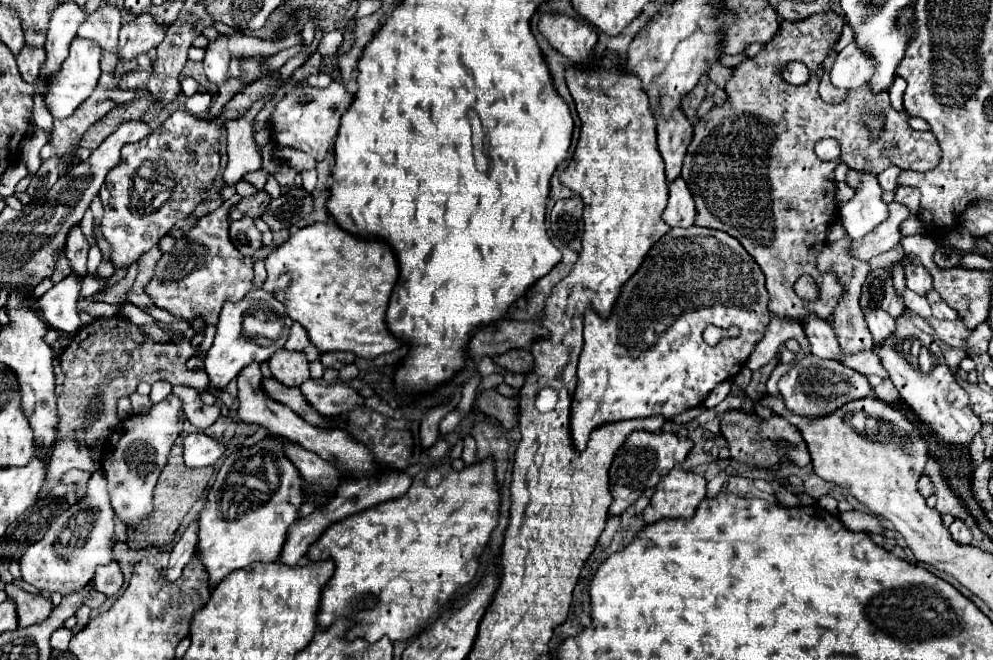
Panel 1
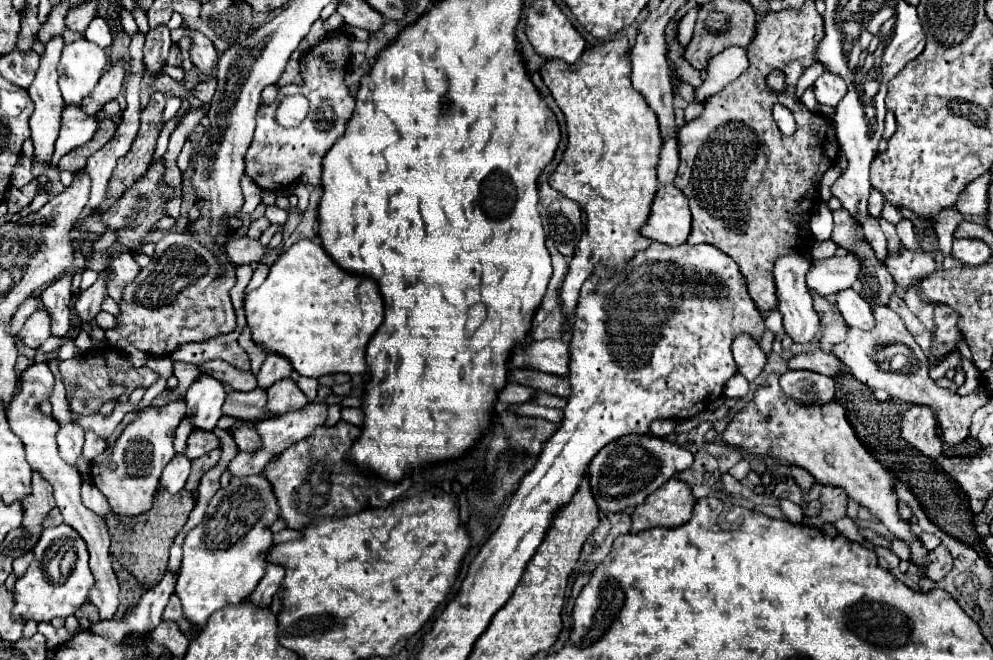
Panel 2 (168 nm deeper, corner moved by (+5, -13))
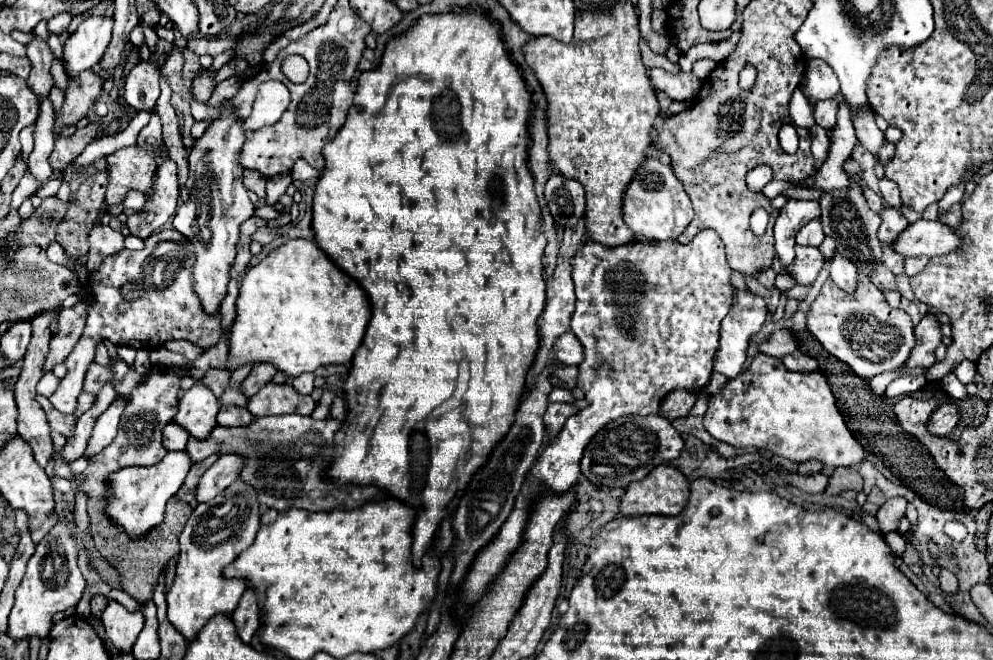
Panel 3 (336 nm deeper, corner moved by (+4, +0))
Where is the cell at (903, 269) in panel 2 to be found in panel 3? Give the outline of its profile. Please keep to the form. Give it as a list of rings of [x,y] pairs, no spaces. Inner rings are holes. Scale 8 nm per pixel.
[[[887,205],[881,211],[881,227],[879,227],[879,241],[893,245],[899,237],[901,231],[905,231],[905,227],[909,225],[909,221],[905,219],[905,215],[901,213],[901,209],[895,209],[891,205]]]

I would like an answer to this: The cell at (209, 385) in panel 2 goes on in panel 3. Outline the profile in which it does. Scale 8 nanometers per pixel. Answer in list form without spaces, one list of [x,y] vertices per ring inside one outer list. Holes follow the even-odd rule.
[[[195,383],[179,401],[179,411],[173,417],[173,423],[183,427],[195,439],[209,439],[211,431],[217,427],[217,413],[219,401],[207,389]]]

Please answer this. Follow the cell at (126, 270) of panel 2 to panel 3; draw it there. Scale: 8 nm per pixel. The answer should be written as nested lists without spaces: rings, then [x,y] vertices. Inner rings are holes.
[[[93,223],[89,229],[89,261],[87,269],[95,271],[101,261],[109,255],[115,255],[123,249],[123,235],[113,231],[109,225]]]

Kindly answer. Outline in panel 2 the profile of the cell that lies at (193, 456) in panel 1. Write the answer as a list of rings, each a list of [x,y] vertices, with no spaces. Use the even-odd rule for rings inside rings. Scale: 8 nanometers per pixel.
[[[176,454],[168,466],[164,468],[162,476],[160,476],[160,486],[166,488],[168,492],[176,494],[178,490],[184,488],[186,480],[190,476],[190,460],[186,454]]]

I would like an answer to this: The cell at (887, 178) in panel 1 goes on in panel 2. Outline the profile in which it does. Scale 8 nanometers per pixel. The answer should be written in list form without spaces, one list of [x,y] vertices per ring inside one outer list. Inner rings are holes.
[[[872,190],[870,192],[870,200],[868,200],[868,212],[870,212],[870,216],[874,216],[874,218],[878,218],[880,216],[880,212],[882,212],[882,208],[884,208],[884,194],[880,192],[880,190]]]

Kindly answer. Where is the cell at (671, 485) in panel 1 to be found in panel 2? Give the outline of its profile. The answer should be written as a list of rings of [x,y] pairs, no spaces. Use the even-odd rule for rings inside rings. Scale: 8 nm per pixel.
[[[670,478],[648,500],[636,506],[632,514],[632,532],[642,532],[654,526],[676,528],[690,520],[696,498],[690,486],[678,478]]]

